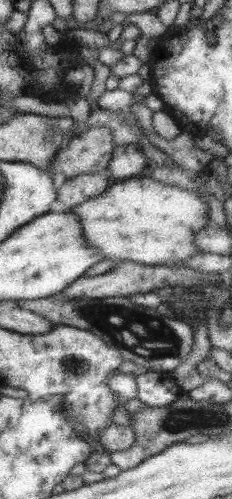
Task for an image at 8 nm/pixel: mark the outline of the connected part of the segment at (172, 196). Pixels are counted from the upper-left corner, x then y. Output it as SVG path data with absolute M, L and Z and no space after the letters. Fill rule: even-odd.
M146 174L117 181L99 197L70 210L81 217L87 241L93 243L105 257L151 266L190 261L193 255L201 253L193 243L197 231L213 224L209 219L207 202L201 195L193 193L193 190L161 183Z

